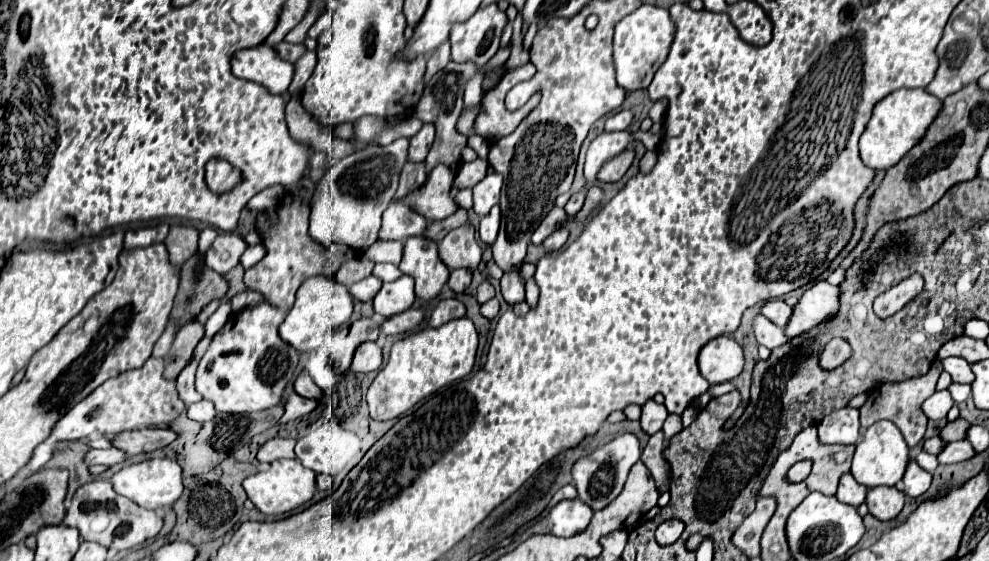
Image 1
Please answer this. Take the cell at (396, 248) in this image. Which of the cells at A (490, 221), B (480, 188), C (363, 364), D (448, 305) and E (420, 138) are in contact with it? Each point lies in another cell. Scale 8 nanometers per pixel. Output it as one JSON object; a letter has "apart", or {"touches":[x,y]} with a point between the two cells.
{"A":"apart","B":"apart","C":"apart","D":"apart","E":"apart"}

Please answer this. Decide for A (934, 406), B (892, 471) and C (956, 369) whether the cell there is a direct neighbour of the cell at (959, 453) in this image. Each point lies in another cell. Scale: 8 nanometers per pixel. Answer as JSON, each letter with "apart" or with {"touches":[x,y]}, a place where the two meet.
{"A":"apart","B":"apart","C":"apart"}

